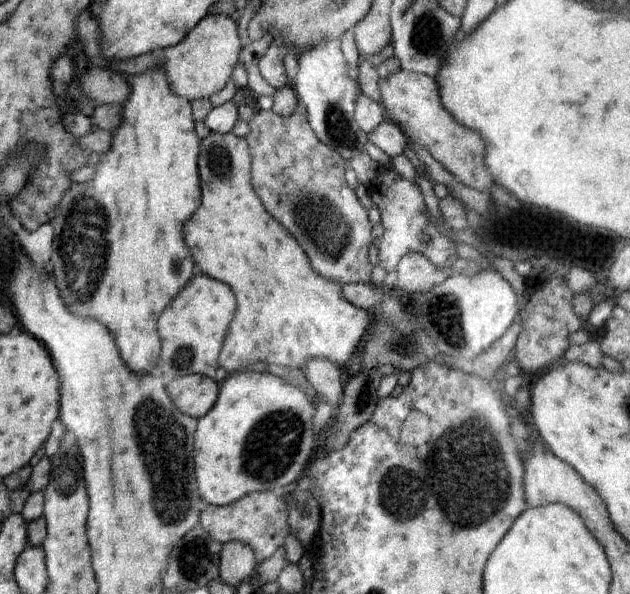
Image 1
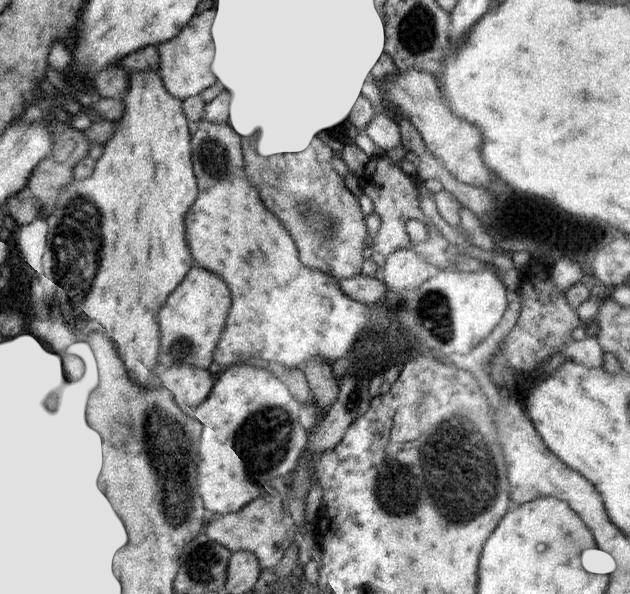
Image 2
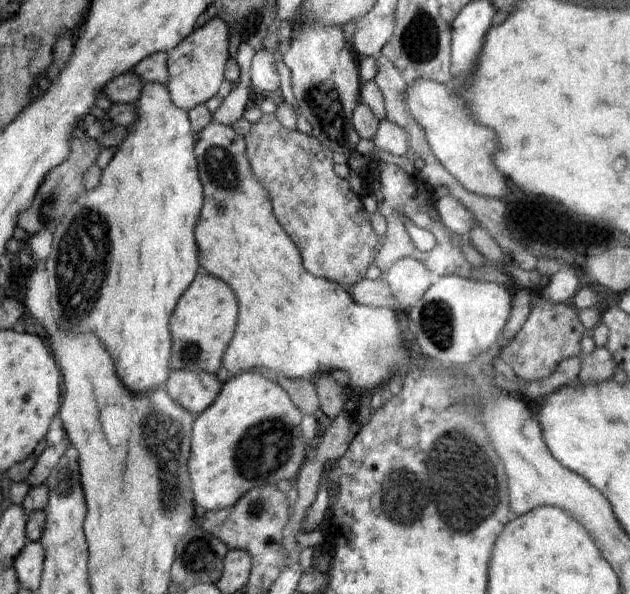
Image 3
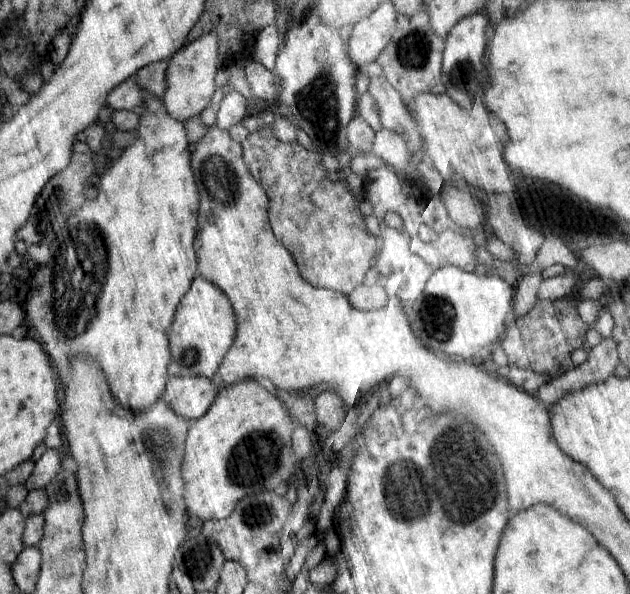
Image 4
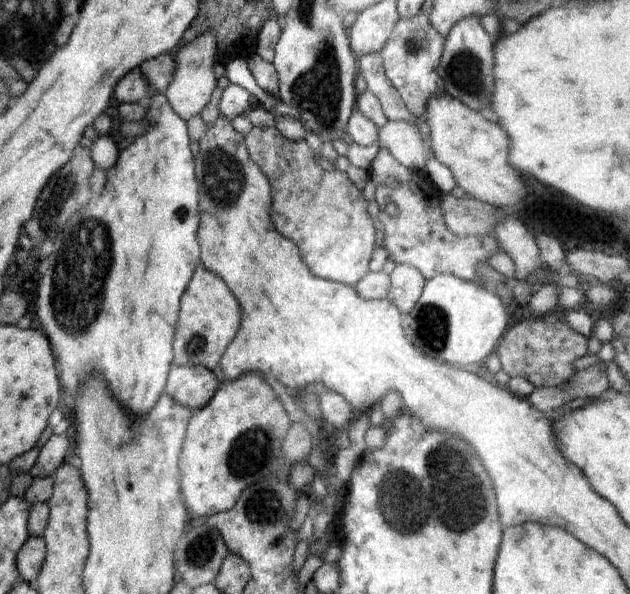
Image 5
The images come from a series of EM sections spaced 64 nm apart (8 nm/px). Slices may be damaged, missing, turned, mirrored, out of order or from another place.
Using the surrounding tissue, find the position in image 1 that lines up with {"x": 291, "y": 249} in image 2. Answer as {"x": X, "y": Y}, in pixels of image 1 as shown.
{"x": 297, "y": 255}

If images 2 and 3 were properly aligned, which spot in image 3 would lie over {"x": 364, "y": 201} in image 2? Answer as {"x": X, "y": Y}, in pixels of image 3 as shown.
{"x": 370, "y": 207}

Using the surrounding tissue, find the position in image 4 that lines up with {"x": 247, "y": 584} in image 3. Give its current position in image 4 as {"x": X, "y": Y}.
{"x": 244, "y": 592}

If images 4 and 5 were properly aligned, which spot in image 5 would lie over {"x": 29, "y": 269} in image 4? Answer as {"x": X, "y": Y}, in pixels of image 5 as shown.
{"x": 32, "y": 261}

